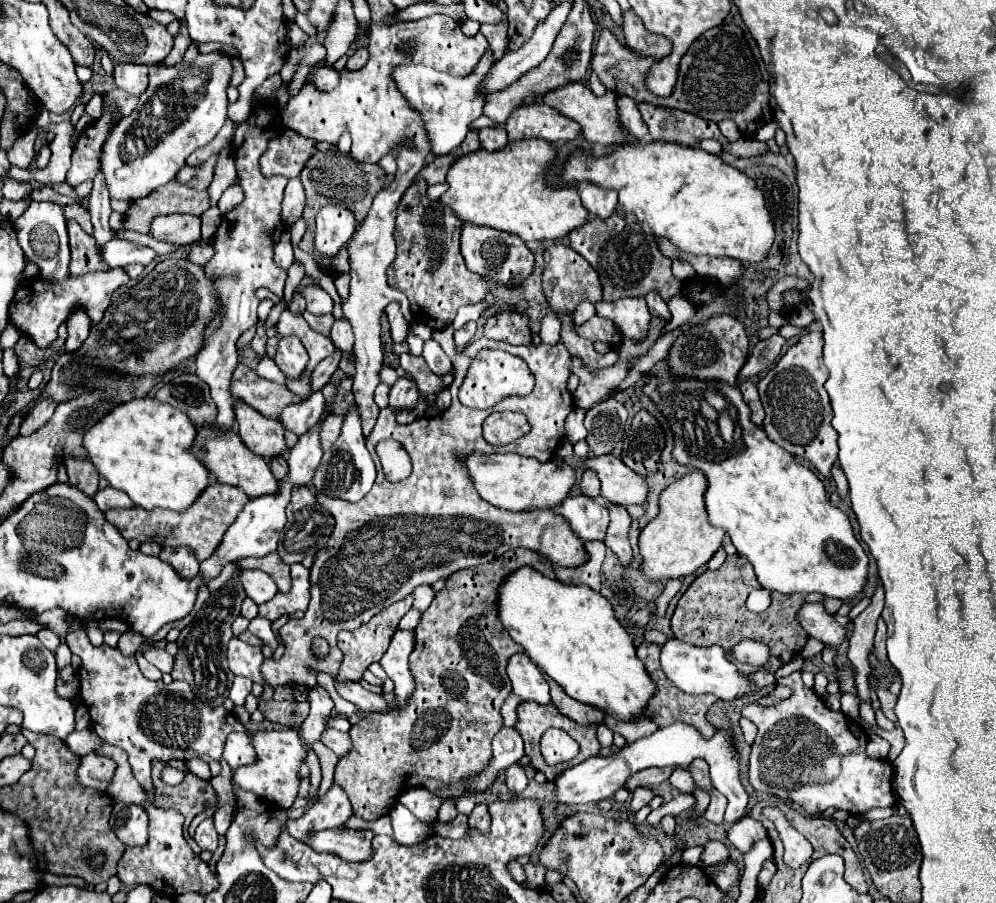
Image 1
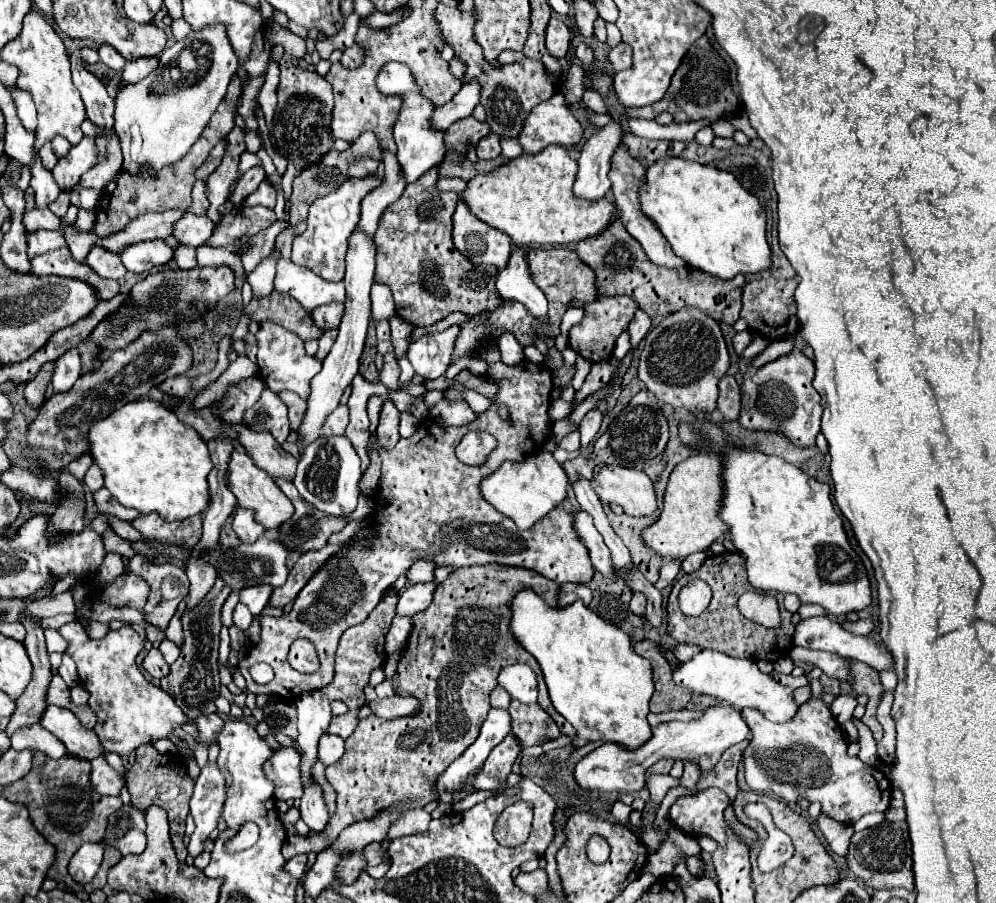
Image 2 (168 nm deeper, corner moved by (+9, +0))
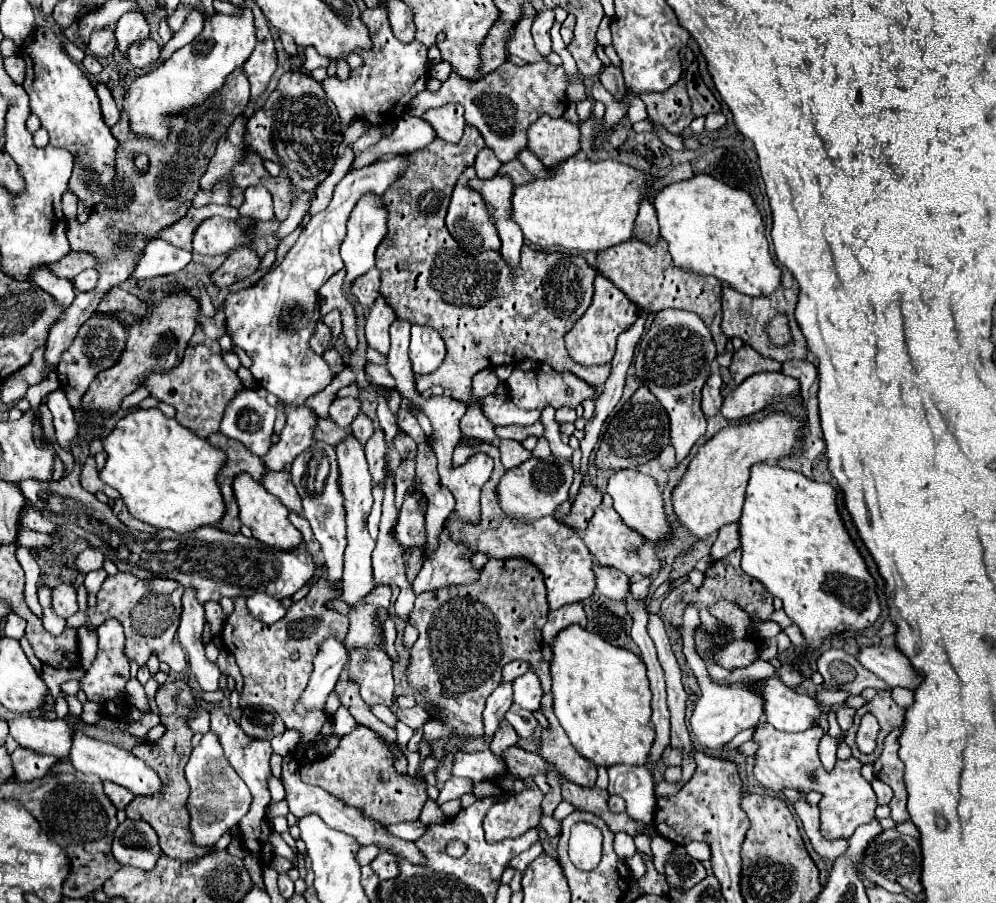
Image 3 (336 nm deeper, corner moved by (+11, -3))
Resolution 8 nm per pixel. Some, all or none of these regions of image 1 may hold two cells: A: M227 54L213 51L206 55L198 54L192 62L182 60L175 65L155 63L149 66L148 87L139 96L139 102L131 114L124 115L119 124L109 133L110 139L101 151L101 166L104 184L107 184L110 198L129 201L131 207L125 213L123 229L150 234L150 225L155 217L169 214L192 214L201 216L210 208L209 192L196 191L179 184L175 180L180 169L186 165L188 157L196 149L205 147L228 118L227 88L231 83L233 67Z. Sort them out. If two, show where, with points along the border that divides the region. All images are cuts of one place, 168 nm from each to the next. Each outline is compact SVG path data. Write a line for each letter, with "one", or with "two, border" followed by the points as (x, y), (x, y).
A: two, border (174, 180), (172, 179), (163, 185), (157, 186), (144, 197), (136, 198), (131, 202)

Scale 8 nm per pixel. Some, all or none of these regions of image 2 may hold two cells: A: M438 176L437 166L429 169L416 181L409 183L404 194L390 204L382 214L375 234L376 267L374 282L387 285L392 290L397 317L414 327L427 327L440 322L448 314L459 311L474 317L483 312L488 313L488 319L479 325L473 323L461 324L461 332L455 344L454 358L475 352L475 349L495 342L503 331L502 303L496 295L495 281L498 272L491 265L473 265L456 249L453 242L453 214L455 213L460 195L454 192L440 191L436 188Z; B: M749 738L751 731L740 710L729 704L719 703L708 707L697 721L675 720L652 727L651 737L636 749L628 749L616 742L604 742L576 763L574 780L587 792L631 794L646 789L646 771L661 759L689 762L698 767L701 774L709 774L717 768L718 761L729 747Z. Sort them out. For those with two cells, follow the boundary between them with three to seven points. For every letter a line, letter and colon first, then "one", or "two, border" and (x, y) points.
A: one
B: one

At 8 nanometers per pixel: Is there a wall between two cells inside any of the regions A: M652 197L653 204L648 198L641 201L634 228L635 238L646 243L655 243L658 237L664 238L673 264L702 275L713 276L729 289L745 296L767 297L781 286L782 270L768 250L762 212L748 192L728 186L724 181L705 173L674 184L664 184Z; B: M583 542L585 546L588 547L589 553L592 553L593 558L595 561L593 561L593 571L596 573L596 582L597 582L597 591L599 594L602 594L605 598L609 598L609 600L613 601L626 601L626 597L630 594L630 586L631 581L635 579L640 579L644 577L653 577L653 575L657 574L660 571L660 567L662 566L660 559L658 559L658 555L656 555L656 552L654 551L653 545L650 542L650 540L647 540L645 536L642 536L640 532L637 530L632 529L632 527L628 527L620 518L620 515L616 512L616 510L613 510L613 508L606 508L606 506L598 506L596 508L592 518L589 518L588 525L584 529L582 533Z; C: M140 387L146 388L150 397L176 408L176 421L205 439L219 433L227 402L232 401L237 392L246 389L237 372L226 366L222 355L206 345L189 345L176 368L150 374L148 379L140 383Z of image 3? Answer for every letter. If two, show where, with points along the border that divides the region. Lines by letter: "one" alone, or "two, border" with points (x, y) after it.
A: two, border (653, 204), (658, 233), (661, 236)
B: two, border (596, 560), (599, 565), (618, 569), (631, 580)
C: one

